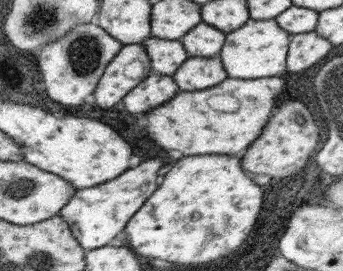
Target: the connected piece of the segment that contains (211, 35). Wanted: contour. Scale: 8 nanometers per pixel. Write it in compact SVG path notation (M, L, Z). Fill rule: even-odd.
M201 21L188 33L185 33L179 39L179 42L183 45L188 56L215 57L219 53L224 40L225 33Z

